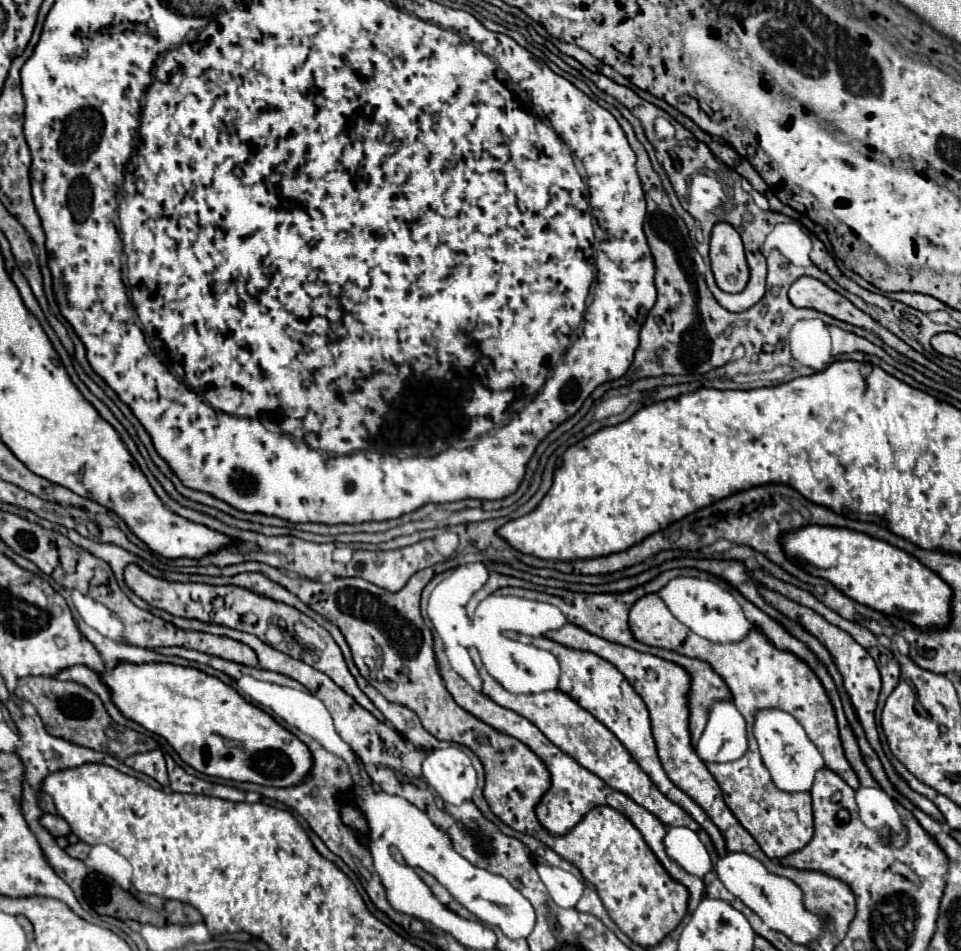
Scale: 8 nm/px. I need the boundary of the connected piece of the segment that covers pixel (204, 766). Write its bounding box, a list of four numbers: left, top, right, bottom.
[103,664,313,788]

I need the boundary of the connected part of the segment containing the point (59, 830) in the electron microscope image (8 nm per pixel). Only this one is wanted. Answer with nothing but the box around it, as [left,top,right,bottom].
[39,814,71,836]

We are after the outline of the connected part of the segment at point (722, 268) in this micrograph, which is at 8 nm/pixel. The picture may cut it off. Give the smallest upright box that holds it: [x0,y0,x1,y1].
[711,222,749,292]

